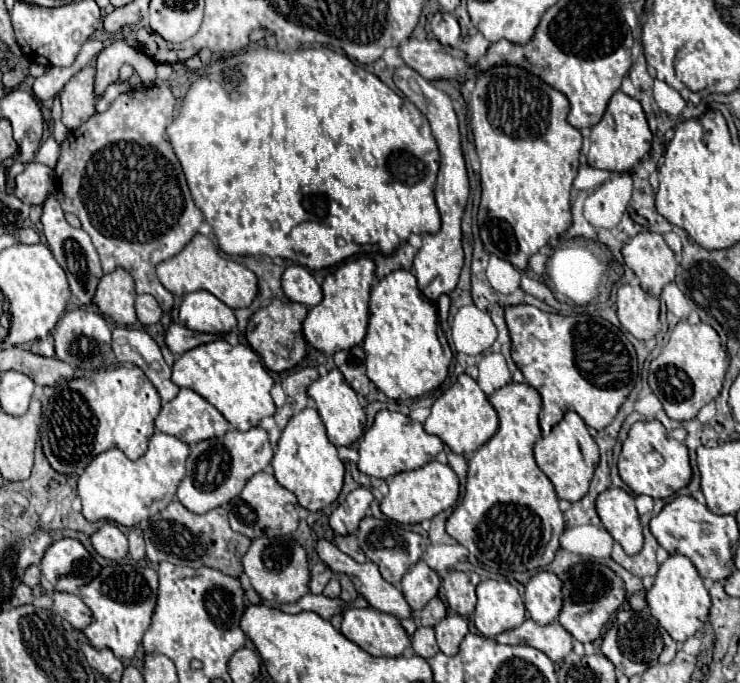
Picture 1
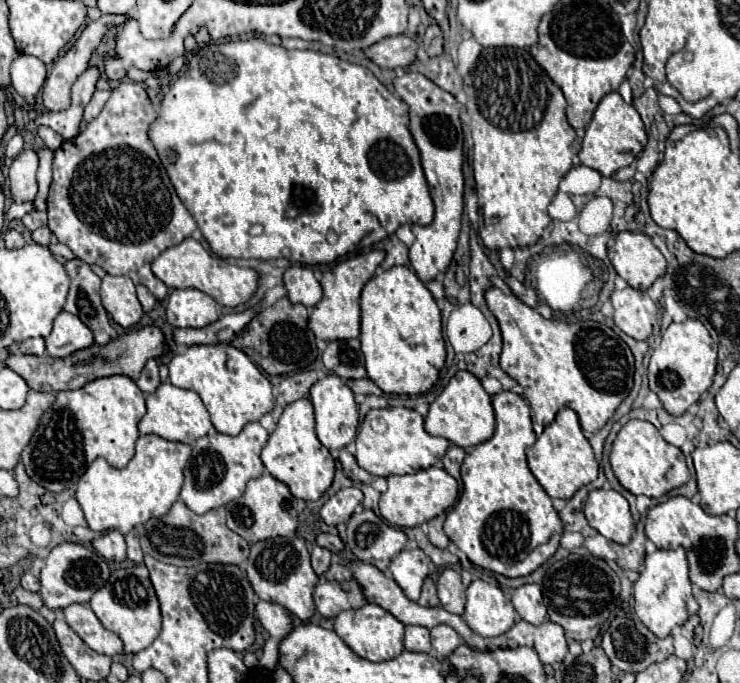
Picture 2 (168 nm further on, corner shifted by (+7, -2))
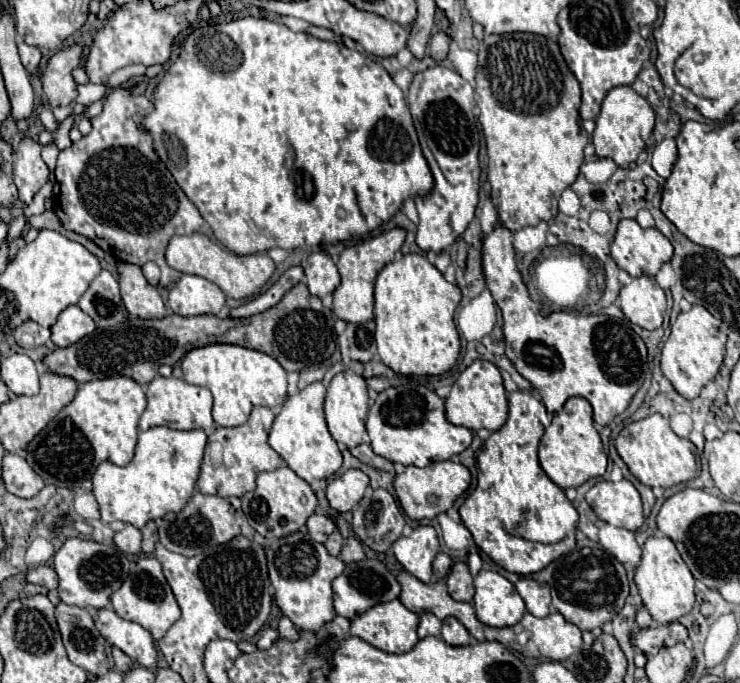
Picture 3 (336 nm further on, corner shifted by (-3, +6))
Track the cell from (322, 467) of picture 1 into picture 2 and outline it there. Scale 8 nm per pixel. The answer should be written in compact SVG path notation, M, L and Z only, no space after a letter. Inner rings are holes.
M308 399L290 403L278 419L274 433L270 433L266 447L262 449L262 463L272 477L286 483L296 499L318 501L334 479L334 459L330 451L318 441L314 431L314 409Z

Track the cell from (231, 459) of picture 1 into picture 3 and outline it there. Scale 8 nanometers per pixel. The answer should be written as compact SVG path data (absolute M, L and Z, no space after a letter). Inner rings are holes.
M254 407L248 423L232 429L218 427L208 437L198 489L206 495L242 497L244 493L254 491L258 473L278 469L282 465L282 457L268 445L268 433L270 433L272 421L274 421L274 413L268 407Z

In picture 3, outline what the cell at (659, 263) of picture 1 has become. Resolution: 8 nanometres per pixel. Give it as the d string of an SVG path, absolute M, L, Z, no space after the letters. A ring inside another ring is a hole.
M622 219L618 223L618 231L610 245L610 255L620 269L624 269L630 277L650 275L654 277L658 269L672 259L672 243L658 229L642 229L634 219Z

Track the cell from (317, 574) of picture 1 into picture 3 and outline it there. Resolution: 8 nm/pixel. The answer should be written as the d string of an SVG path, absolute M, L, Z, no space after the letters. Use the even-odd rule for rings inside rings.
M334 531L324 545L326 545L326 549L330 551L330 555L338 557L338 555L340 555L340 549L342 549L342 543L344 543L344 537L340 535L340 531Z

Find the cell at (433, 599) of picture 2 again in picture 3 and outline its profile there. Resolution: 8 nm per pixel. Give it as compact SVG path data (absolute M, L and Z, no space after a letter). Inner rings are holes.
M438 553L434 559L434 577L444 579L452 567L452 557L446 553Z

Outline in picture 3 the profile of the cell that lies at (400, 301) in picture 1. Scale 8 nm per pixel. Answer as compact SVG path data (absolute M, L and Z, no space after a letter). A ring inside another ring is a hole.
M408 253L400 261L388 263L376 279L374 287L374 321L376 343L382 363L400 375L442 375L452 369L460 353L460 337L454 325L454 311L462 299L458 285L448 283L444 275L420 253Z

